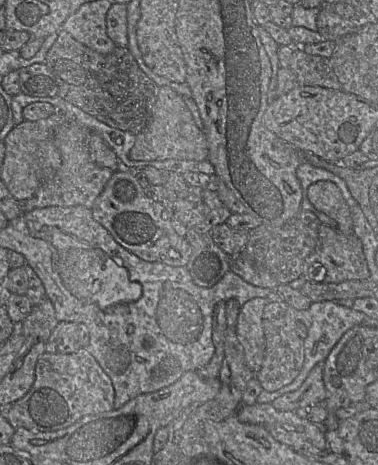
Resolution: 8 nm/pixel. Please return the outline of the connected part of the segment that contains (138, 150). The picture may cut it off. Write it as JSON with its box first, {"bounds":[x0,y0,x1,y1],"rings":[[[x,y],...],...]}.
{"bounds":[129,87,208,161],"rings":[[[159,87],[150,121],[147,127],[136,135],[129,157],[134,161],[207,160],[208,146],[203,130],[195,124],[183,97],[170,87]]]}

